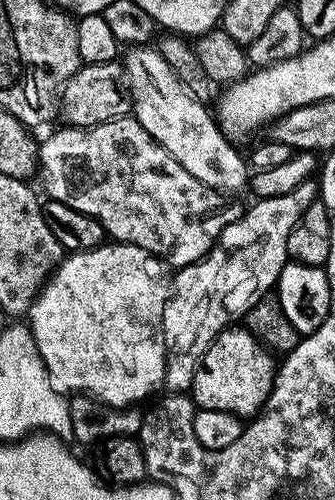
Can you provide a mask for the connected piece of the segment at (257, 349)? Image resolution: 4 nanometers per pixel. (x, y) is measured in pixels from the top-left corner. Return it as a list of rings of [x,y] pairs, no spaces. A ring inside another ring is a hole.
[[[227,326],[203,354],[194,370],[192,399],[198,408],[224,410],[233,416],[253,418],[262,411],[274,388],[276,360],[274,364],[275,357],[245,326],[234,327]]]

